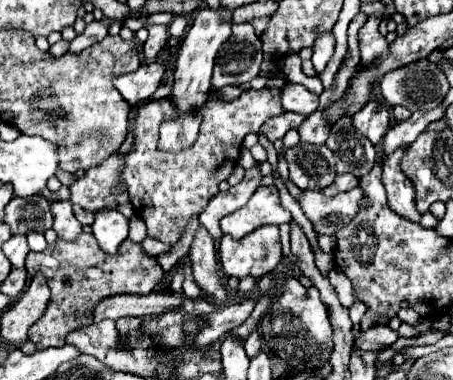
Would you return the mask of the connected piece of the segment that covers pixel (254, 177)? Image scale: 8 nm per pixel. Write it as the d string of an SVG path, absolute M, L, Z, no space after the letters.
M256 163L252 169L244 171L244 179L230 187L224 193L218 193L204 209L204 213L200 213L200 223L208 229L208 233L218 241L222 237L222 229L220 229L220 219L224 215L230 215L234 211L238 211L240 207L244 207L248 203L248 199L252 197L252 193L256 191L256 187L260 185L262 173L260 173L260 163Z

